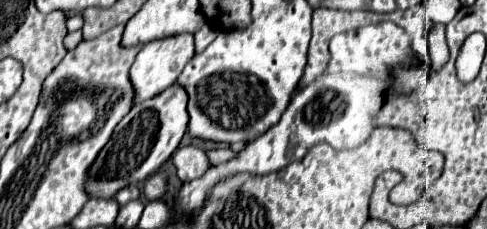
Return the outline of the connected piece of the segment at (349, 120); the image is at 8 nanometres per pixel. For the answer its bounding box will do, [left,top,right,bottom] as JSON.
[172,21,414,211]

